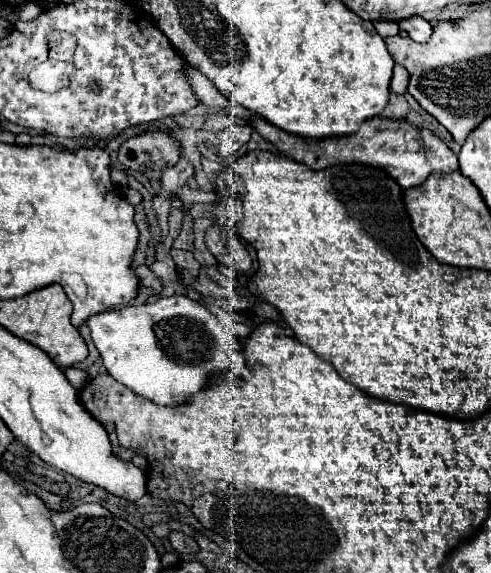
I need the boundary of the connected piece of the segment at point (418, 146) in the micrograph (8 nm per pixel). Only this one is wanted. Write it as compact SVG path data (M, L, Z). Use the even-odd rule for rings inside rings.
M260 116L254 124L258 124L258 132L268 142L272 142L280 150L280 154L296 162L302 162L312 170L324 170L342 164L362 164L362 166L384 170L402 188L412 188L422 184L432 172L452 172L458 168L458 156L434 132L430 132L428 128L416 128L406 120L378 116L366 120L360 126L360 132L352 136L336 136L336 138L322 138L322 140L312 140L312 138L282 132L280 128L268 124Z

